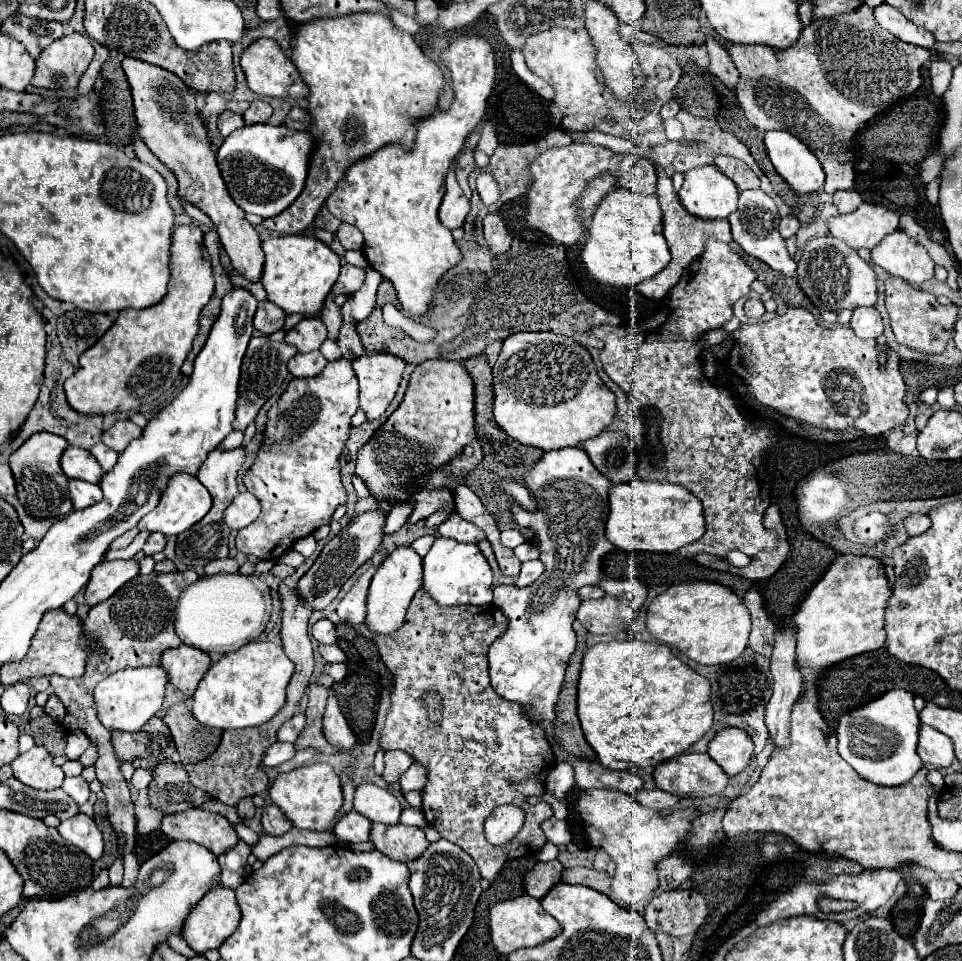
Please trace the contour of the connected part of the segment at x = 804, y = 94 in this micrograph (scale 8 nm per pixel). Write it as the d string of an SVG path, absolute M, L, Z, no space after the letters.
M863 4L861 8L849 12L849 14L839 14L839 16L833 16L833 18L817 18L817 52L815 52L815 22L811 22L809 26L803 28L799 40L791 46L791 48L785 48L785 50L779 50L779 48L765 48L765 46L745 46L745 44L725 44L733 64L737 66L739 70L739 84L737 84L737 100L739 100L739 106L743 108L745 112L745 118L759 130L787 130L791 132L793 136L797 136L803 144L807 144L807 148L819 158L819 162L823 164L823 170L827 174L825 178L825 192L829 194L835 194L837 190L847 190L847 188L853 188L855 184L855 174L853 174L853 162L849 158L849 148L853 144L853 136L859 128L865 126L865 122L869 122L875 114L879 114L881 110L889 108L891 104L895 104L899 98L905 98L909 94L913 94L923 78L921 78L921 68L923 64L927 62L927 58L931 58L931 50L925 50L925 48L919 48L919 46L913 46L913 44L907 44L907 42L901 42L899 38L895 38L893 34L889 34L887 30L883 30L881 26L877 26L877 22L873 20L873 8L869 8L867 4Z

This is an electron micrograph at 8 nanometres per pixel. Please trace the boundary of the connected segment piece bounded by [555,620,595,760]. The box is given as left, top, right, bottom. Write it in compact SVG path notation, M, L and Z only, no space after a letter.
M577 620L573 622L573 630L577 634L577 648L571 654L571 660L567 664L565 684L563 684L561 694L559 694L555 732L557 732L557 740L561 742L561 746L565 750L569 750L569 754L579 756L579 758L587 758L587 760L595 760L595 752L587 744L587 740L581 732L579 718L577 718L577 680L579 680L581 660L583 660L585 650L587 650L587 644L585 644L587 630Z

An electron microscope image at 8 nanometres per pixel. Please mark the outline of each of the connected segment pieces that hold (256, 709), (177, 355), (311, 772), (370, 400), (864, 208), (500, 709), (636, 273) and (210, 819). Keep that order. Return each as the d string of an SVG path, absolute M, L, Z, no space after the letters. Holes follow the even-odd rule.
M255 640L235 652L223 654L201 678L193 696L191 714L209 728L249 728L269 722L285 704L285 690L293 676L293 664L281 646Z
M197 224L177 226L171 244L171 280L167 296L161 304L145 310L123 310L117 322L105 332L105 336L87 352L83 352L83 356L79 356L79 370L65 380L65 396L69 406L85 416L105 416L117 412L135 412L141 406L159 400L159 396L173 386L181 372L183 360L191 352L193 338L199 330L199 312L209 302L213 288L215 284L211 276L211 264L203 248L203 232Z
M307 764L285 774L277 774L269 788L269 796L295 828L305 830L333 830L333 820L343 806L341 782L329 764Z
M375 354L375 356L361 356L353 360L353 370L359 378L359 406L365 410L367 420L375 420L379 418L387 406L391 404L395 390L401 382L401 374L403 374L405 362L397 356L389 356L389 354Z
M861 204L855 212L827 218L831 236L843 240L853 250L873 250L883 236L899 228L899 214L885 206Z
M419 590L407 610L407 622L397 632L373 635L381 660L393 674L391 708L379 744L385 751L403 750L415 762L427 768L427 784L423 788L423 814L427 824L431 824L441 834L441 838L455 842L467 854L471 854L471 858L479 866L481 876L487 880L493 880L507 860L539 852L547 842L541 824L543 820L553 816L551 806L541 800L545 792L545 776L555 766L551 746L543 730L525 716L525 710L517 702L503 700L489 684L487 650L505 630L507 618L493 604L479 608L439 608L435 600L427 596L427 592ZM427 692L435 692L441 698L443 714L437 722L429 720L427 716L427 704L423 704L423 696ZM503 804L521 808L525 812L525 824L513 840L503 846L493 846L491 842L487 842L483 826L489 814Z
M615 188L603 198L589 224L589 236L581 252L583 264L601 284L637 286L655 276L671 262L669 246L663 236L663 212L657 194L635 194L627 188Z
M189 808L175 816L165 816L163 832L173 840L197 842L217 856L225 854L239 842L239 836L227 818L199 808Z

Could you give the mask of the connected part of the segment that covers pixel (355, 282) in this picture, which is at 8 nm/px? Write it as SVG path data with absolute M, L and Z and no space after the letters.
M345 264L341 268L341 274L333 286L333 292L335 294L351 294L351 292L357 292L361 286L363 286L363 280L365 280L365 268L359 268L359 266L351 266L351 264Z

